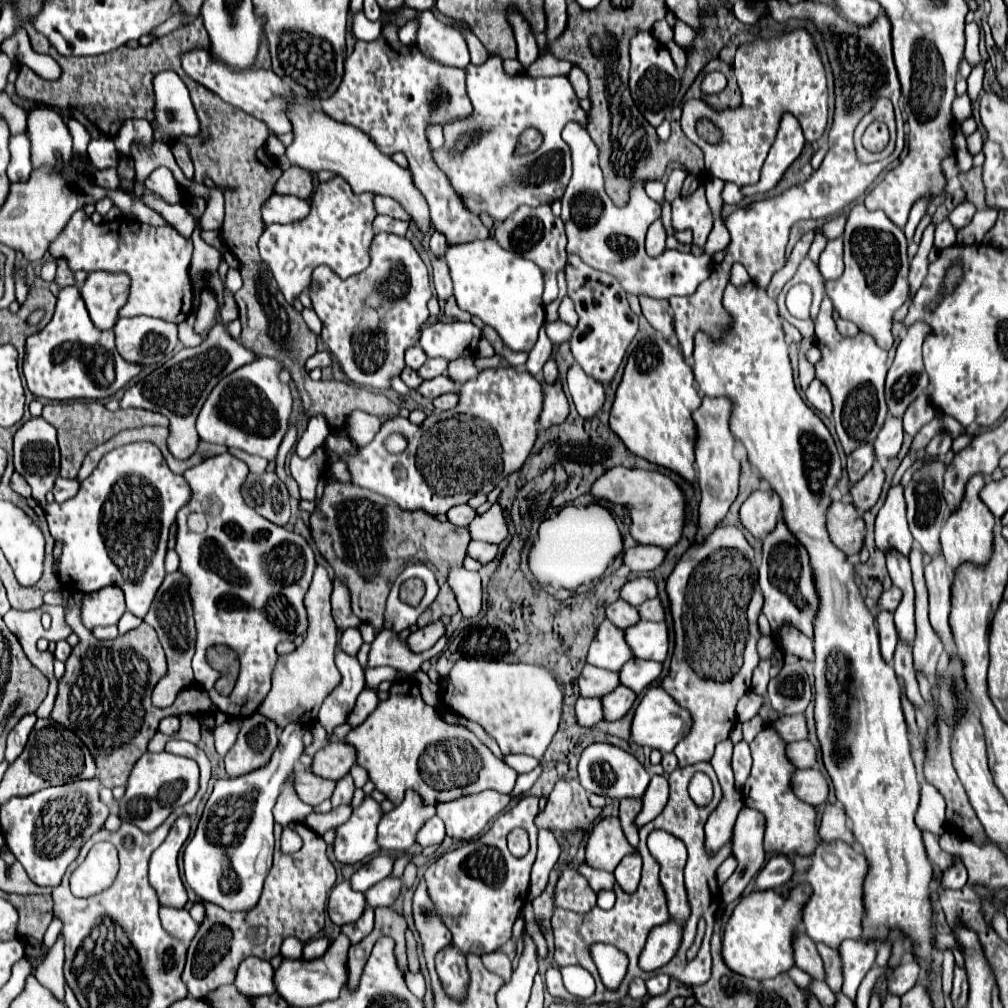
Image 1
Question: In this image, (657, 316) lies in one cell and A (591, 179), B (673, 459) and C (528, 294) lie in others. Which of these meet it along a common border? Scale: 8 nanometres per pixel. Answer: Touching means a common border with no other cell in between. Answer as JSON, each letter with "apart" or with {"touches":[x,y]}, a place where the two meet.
{"A":{"touches":[653,297]},"B":{"touches":[660,335]},"C":"apart"}

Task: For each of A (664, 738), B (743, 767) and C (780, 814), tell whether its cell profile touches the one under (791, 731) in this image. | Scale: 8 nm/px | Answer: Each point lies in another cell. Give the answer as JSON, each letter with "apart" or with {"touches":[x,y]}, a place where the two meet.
{"A":"apart","B":"apart","C":{"touches":[778,733]}}

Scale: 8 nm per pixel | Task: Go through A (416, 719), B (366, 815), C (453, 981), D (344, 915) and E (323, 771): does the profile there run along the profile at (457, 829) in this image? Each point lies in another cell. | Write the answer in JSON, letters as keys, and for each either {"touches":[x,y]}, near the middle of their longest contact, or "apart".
{"A":{"touches":[474,793]},"B":"apart","C":{"touches":[487,826]},"D":"apart","E":"apart"}

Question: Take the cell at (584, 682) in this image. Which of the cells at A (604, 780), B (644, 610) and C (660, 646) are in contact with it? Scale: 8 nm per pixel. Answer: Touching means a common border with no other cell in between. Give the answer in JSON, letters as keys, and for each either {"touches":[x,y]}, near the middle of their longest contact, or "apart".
{"A":"apart","B":"apart","C":"apart"}

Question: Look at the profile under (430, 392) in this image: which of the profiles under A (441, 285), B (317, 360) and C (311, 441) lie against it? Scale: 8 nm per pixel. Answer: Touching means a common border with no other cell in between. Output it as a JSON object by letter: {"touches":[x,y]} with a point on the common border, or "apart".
{"A":"apart","B":"apart","C":"apart"}

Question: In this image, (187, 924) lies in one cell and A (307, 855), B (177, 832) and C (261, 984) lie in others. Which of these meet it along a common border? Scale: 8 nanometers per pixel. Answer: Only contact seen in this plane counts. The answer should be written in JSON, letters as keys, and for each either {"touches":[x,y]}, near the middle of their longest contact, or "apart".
{"A":{"touches":[194,935]},"B":{"touches":[172,905]},"C":"apart"}

